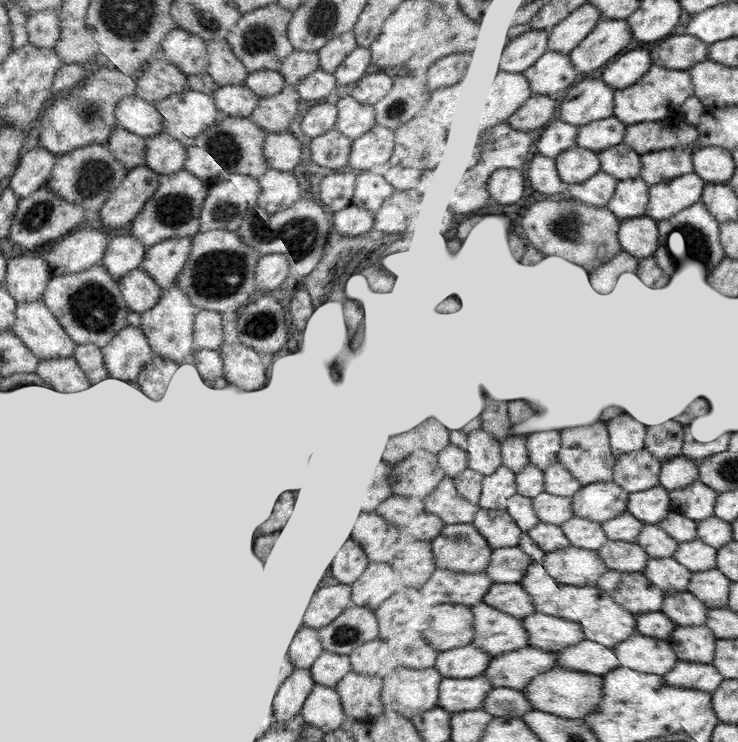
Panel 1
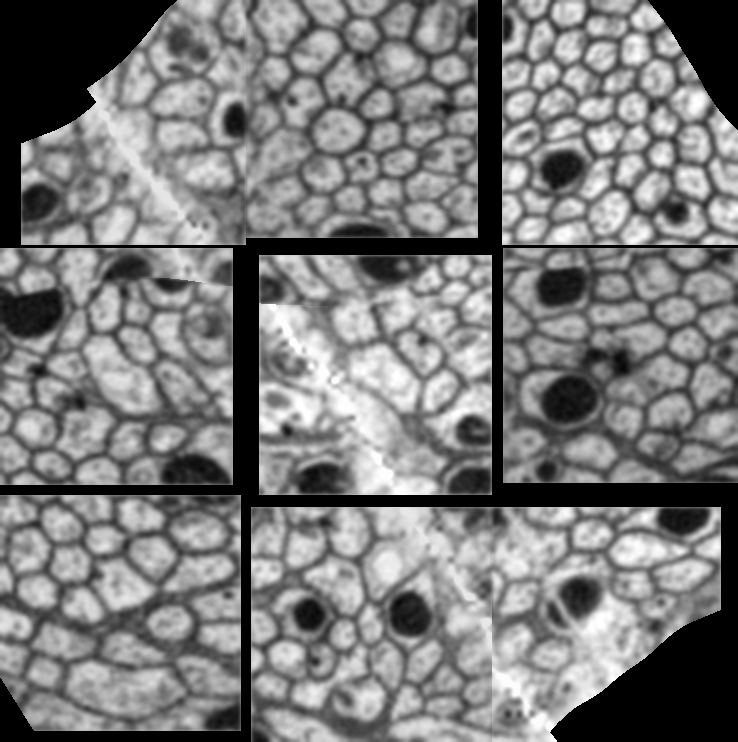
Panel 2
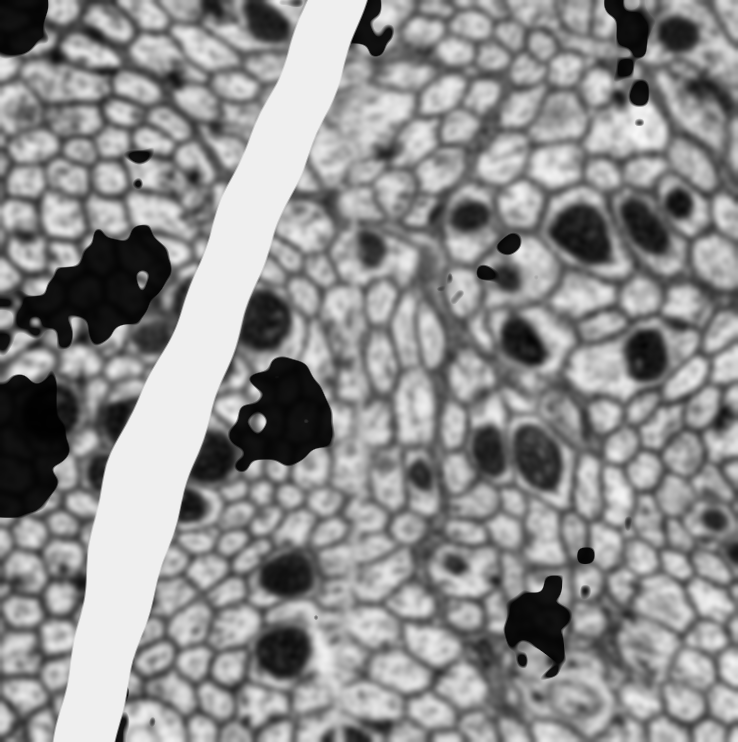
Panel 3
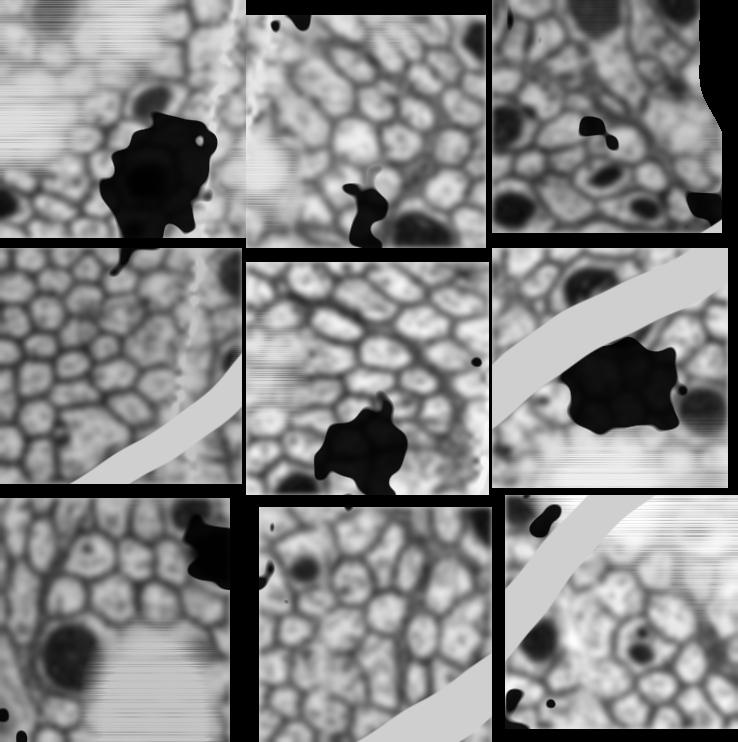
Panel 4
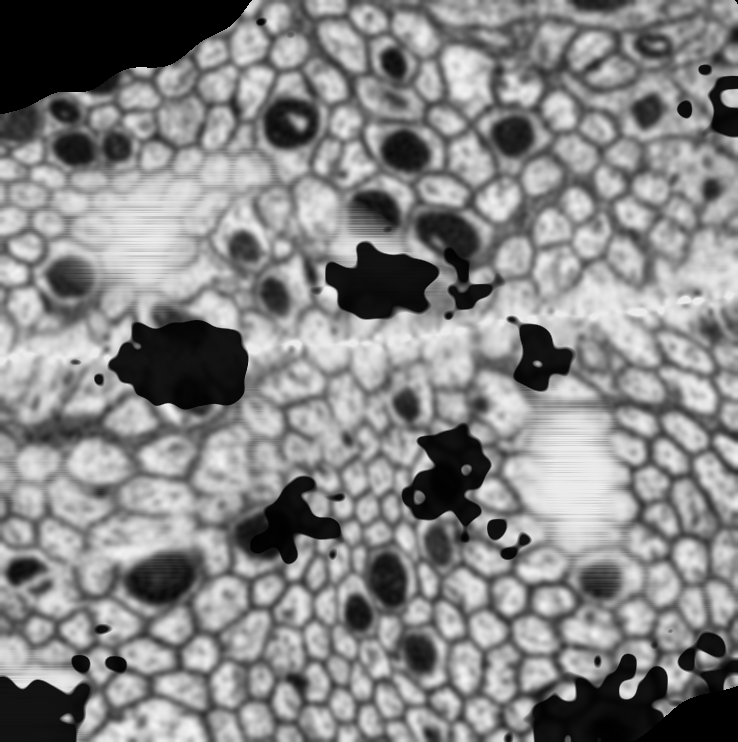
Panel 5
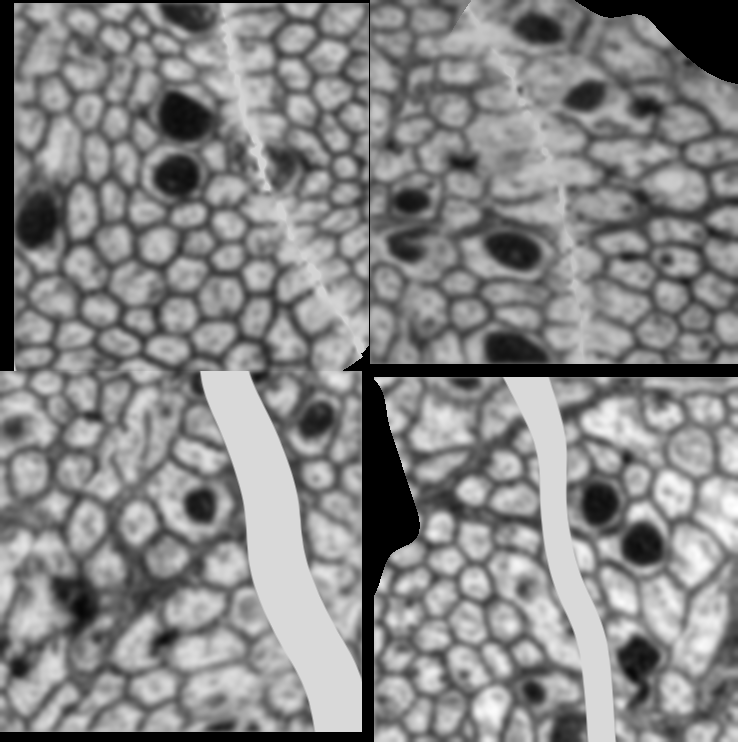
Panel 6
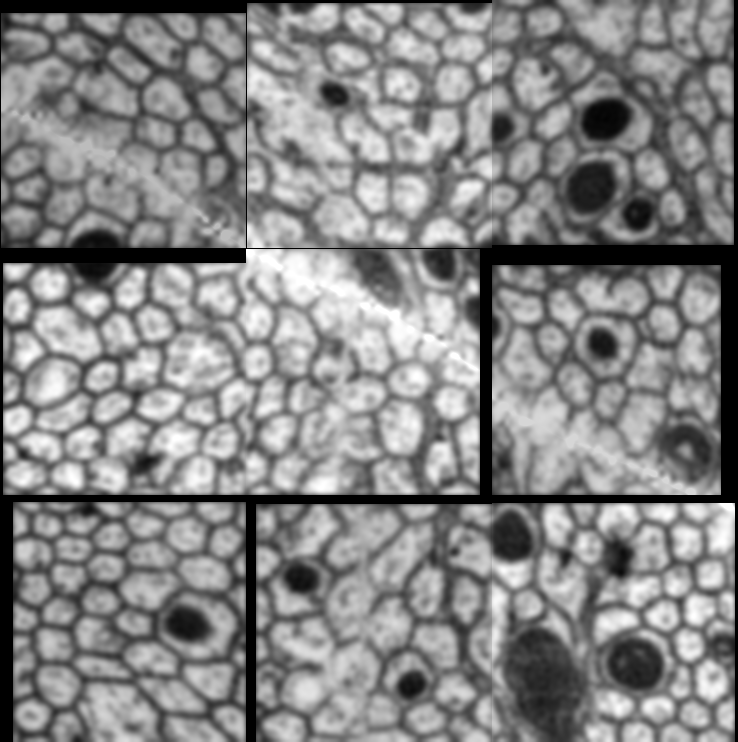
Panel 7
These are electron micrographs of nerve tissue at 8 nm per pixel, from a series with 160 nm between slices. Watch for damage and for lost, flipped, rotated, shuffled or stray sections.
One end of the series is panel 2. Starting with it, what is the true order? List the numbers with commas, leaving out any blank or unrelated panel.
2, 6, 3, 5, 4, 1, 7

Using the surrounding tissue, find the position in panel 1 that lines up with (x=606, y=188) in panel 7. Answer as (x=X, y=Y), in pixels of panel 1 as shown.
(x=73, y=184)

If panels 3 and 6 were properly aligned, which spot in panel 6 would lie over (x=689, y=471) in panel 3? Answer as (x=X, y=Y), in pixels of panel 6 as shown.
(x=423, y=646)

